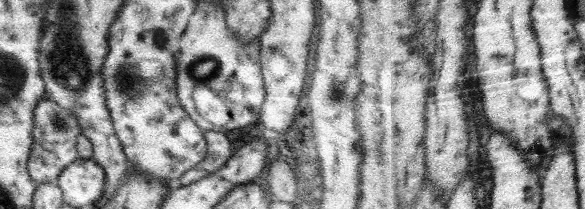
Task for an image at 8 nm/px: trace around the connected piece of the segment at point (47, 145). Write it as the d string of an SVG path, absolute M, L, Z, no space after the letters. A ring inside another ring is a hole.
M45 97L35 107L34 113L33 146L27 161L28 173L37 184L57 181L60 172L79 157L77 138L81 135L80 125L70 110L57 106Z

